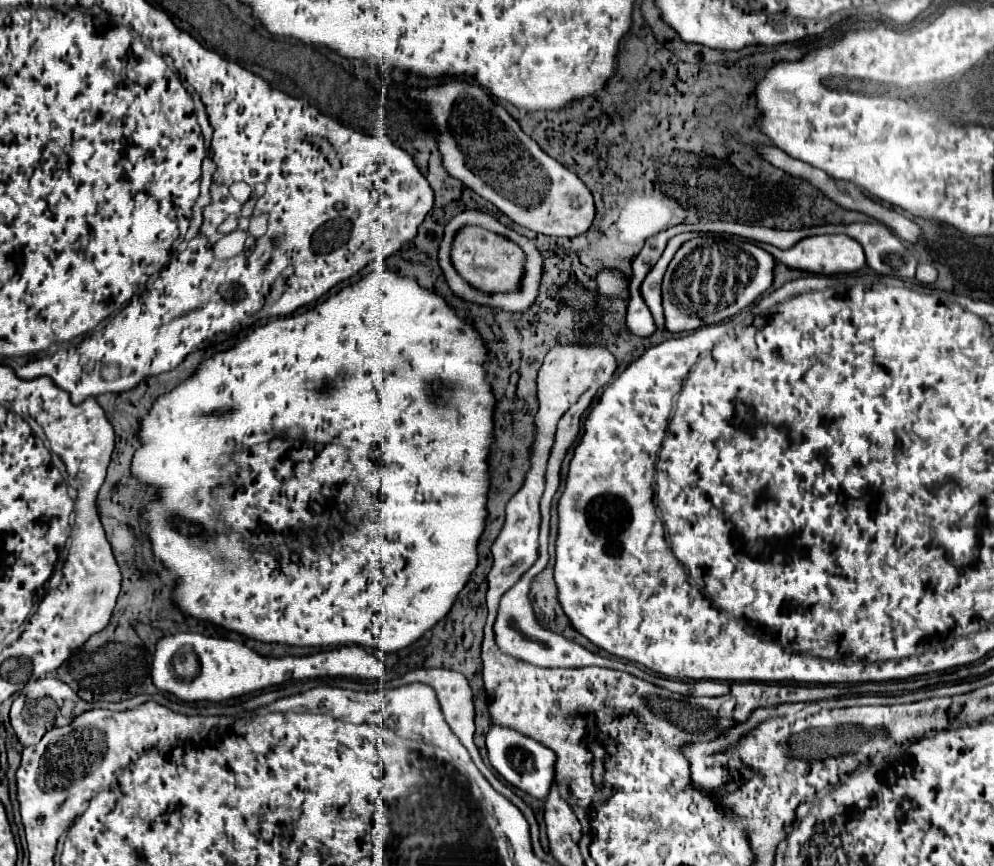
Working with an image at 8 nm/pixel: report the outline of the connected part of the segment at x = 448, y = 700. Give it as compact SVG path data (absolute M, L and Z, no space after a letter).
M424 668L410 670L404 676L396 678L396 686L410 684L410 682L424 682L436 690L436 698L440 702L446 724L458 736L458 740L468 748L470 756L480 756L478 748L474 746L474 740L472 740L474 738L474 704L472 704L472 690L468 686L468 680L454 670L424 670Z

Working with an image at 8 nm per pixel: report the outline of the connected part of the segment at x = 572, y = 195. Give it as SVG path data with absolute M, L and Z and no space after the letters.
M447 80L444 86L408 90L422 100L440 130L438 148L450 176L464 182L482 198L492 202L516 224L546 236L580 236L594 222L596 208L590 190L574 172L558 164L526 136L518 122L478 84Z

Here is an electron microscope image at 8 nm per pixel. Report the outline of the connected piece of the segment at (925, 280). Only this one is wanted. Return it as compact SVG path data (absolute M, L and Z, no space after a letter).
M920 264L918 266L918 274L916 274L916 280L922 282L922 284L934 284L938 278L938 272L934 266L930 264Z

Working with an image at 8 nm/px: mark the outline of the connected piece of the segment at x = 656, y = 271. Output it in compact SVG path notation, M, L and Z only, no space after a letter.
M678 234L678 236L674 236L674 240L668 242L668 246L666 246L662 258L660 258L660 260L656 262L656 266L648 272L648 276L646 276L644 284L642 284L642 296L644 296L644 300L646 300L646 304L648 304L650 312L652 312L652 316L654 316L654 320L656 320L658 330L664 330L662 290L660 290L660 286L662 286L662 276L664 276L664 272L666 272L670 260L672 260L674 254L678 252L678 248L680 248L690 236L692 236L692 234Z

